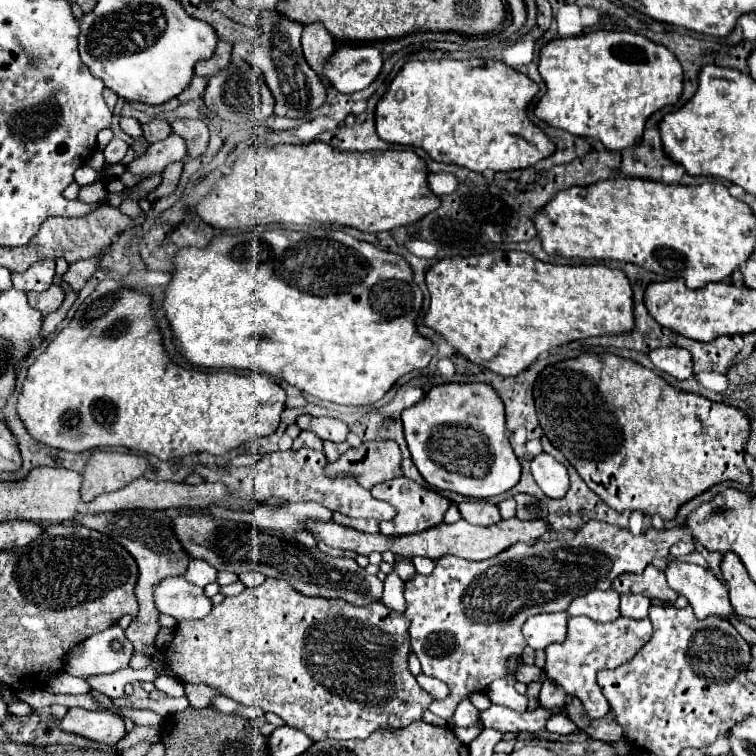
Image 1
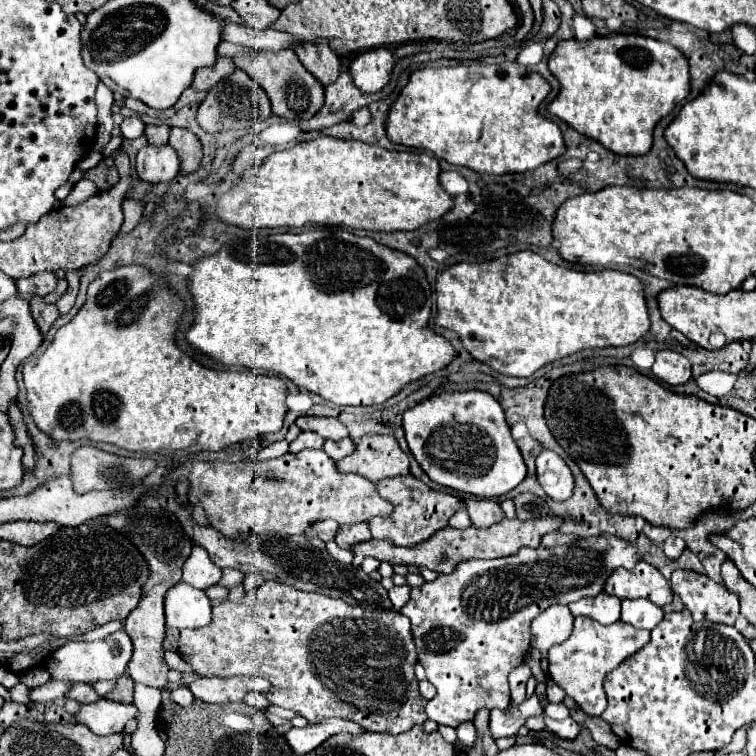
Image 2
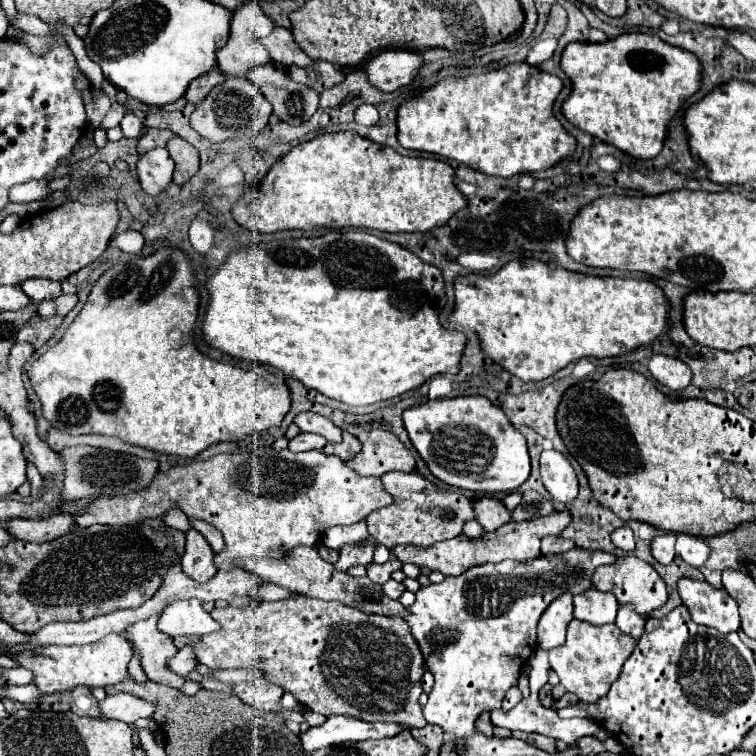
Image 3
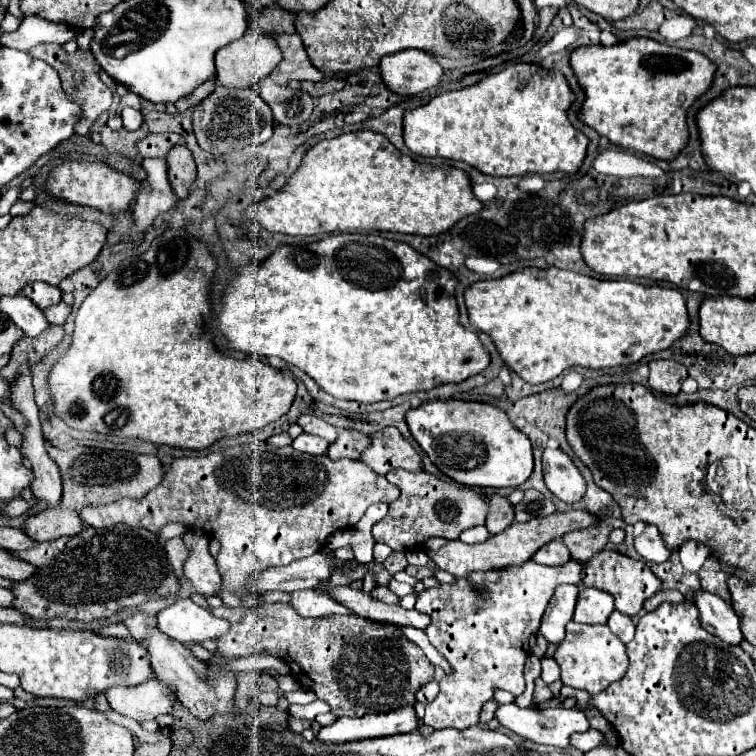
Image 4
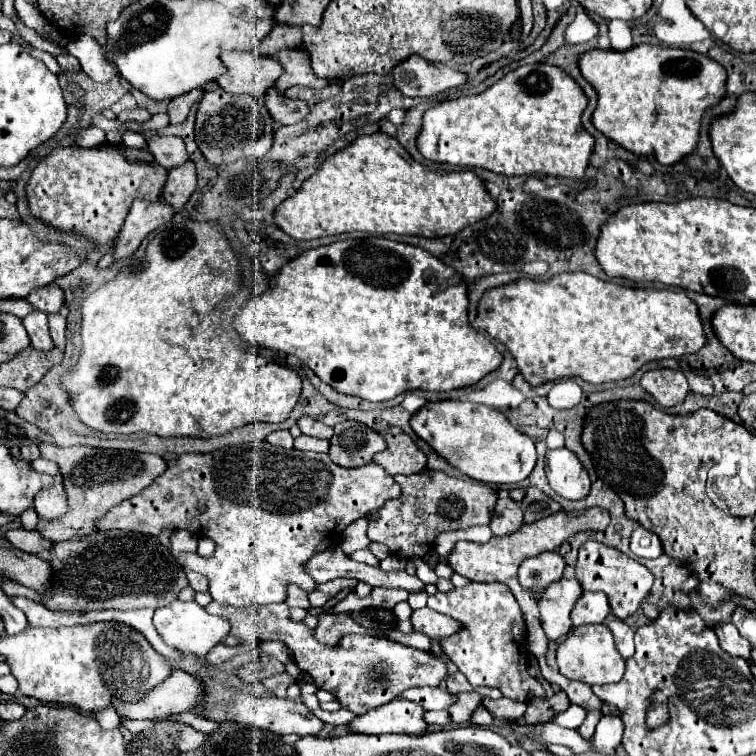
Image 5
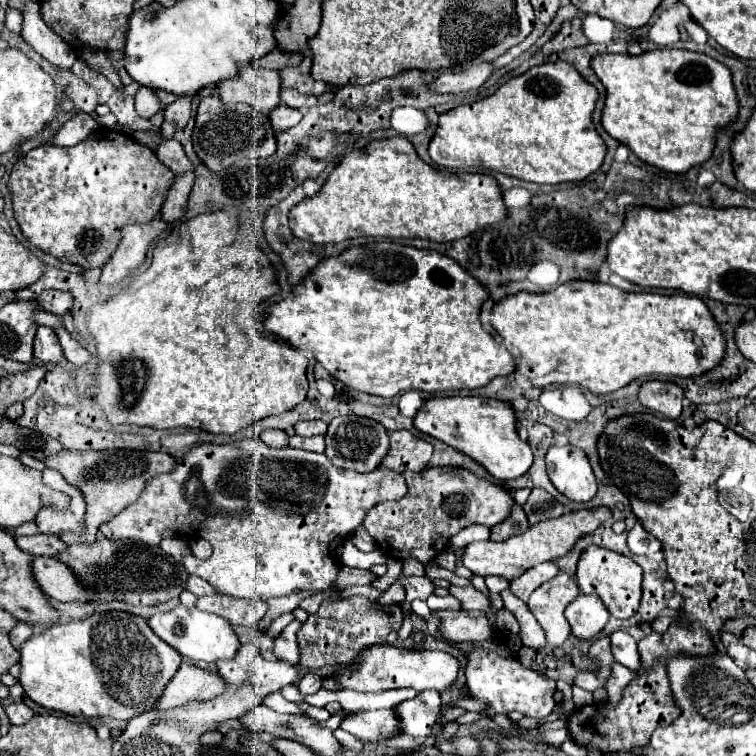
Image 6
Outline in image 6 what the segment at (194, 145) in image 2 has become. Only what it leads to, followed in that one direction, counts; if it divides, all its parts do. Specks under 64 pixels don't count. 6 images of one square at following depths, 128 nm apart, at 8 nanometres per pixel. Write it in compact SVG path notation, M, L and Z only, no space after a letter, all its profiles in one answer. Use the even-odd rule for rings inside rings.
M192 172L176 176L176 180L166 196L166 202L162 206L160 218L164 218L168 224L172 224L174 220L180 220L186 214L186 202L188 202L188 194L192 190L192 184L194 184Z

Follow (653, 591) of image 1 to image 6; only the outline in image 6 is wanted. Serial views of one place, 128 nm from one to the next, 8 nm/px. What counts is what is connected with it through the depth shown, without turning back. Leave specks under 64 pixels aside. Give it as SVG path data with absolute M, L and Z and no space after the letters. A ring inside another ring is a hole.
M590 546L578 562L578 588L582 594L596 594L614 618L630 618L638 612L642 596L642 568L618 552L608 552L600 546Z

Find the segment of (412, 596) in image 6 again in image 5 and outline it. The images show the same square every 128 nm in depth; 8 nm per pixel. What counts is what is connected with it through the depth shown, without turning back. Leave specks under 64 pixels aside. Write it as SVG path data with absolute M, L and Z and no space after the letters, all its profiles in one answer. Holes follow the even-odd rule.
M340 546L324 550L312 556L308 564L308 574L316 582L328 582L334 578L356 578L370 586L380 588L404 588L408 592L422 592L424 582L418 576L410 576L406 570L384 572L380 566L368 566L350 560Z

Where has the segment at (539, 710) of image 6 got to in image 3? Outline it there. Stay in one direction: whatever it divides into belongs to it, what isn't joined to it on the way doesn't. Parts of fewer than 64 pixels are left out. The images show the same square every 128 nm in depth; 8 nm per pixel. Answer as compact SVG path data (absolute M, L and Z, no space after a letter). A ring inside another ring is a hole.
M572 548L558 556L540 556L526 562L504 560L500 564L474 566L462 576L446 578L440 584L430 584L416 592L416 602L410 608L406 622L410 624L412 636L416 638L428 670L434 674L436 684L424 706L424 718L428 724L440 726L458 738L474 732L474 722L482 710L496 710L502 704L504 694L516 686L520 670L526 666L536 644L536 624L542 612L552 600L564 592L582 594L592 586L592 574L602 564L612 564L616 556L606 552L592 552Z

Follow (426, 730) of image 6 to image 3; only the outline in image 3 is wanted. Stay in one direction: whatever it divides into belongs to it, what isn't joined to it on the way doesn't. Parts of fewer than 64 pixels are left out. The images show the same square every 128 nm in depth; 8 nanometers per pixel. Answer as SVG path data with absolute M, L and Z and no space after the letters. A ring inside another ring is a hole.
M332 716L322 726L312 726L308 732L302 732L300 740L306 752L314 752L330 744L390 738L402 730L406 730L404 724L372 724L352 716Z

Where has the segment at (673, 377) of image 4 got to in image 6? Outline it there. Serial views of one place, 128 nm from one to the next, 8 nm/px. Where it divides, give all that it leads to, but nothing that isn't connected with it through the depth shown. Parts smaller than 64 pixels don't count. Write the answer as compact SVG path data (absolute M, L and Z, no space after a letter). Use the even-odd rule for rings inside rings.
M648 380L642 384L638 392L638 400L642 406L664 414L670 420L676 420L682 412L684 392L680 386L662 380Z

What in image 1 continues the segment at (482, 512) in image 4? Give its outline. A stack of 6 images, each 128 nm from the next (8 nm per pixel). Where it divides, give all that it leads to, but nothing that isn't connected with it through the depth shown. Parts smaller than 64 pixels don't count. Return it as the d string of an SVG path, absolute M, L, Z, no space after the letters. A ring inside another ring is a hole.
M400 476L400 478L392 478L388 482L382 482L382 484L376 484L372 488L372 496L378 498L378 500L384 500L388 504L392 504L398 512L398 516L390 522L380 522L380 534L384 536L406 536L406 534L416 534L416 532L424 532L432 526L438 526L444 522L444 514L450 506L450 500L442 494L438 494L436 490L432 488L426 488L426 486L420 486L416 484L414 480L408 480L406 476Z

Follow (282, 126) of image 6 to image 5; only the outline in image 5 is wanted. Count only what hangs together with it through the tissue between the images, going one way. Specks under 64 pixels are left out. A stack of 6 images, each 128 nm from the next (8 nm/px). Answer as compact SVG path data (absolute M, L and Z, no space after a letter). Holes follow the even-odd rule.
M272 88L266 94L266 108L270 112L270 116L274 118L274 122L286 126L286 124L298 124L300 120L304 120L310 112L308 104L302 100L290 100L284 94L280 94L276 88Z

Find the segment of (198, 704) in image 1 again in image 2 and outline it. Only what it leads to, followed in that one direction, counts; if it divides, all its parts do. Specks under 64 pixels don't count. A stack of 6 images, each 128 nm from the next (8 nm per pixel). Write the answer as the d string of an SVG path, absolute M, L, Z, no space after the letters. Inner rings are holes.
M236 676L236 678L200 678L190 684L190 690L196 698L204 702L240 702L250 690L268 692L270 684L262 678L248 678L248 676Z

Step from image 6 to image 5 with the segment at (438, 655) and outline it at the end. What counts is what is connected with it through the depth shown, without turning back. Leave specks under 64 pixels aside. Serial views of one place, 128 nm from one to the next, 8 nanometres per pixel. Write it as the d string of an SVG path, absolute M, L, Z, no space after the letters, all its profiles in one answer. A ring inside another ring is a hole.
M212 600L206 610L218 614L232 624L232 634L240 642L258 642L258 640L282 640L294 654L294 662L302 672L308 672L318 688L332 692L342 708L352 710L354 714L364 714L372 708L378 708L394 698L398 698L406 688L412 686L438 686L446 676L446 664L430 654L406 646L406 654L384 654L390 642L378 644L376 636L350 634L340 640L338 646L324 646L314 638L314 630L306 628L302 622L292 622L288 618L288 606L280 604L252 604L244 608L220 606Z

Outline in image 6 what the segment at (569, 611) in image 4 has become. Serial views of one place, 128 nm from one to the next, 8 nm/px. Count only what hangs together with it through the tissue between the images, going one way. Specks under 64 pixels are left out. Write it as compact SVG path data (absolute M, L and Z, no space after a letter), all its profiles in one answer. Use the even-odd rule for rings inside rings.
M560 572L558 576L550 578L542 586L538 586L528 600L528 608L540 622L542 630L546 632L548 644L552 648L562 646L562 642L570 636L568 620L564 618L564 608L578 594L580 594L580 590L578 590L576 578L566 572Z

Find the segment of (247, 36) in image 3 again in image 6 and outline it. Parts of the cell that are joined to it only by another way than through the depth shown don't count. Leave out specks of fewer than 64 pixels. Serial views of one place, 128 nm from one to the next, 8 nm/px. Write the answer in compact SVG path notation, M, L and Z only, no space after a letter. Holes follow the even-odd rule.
M252 64L240 68L240 76L218 84L220 100L224 104L250 104L256 112L270 114L280 106L280 74L276 70L260 70Z

